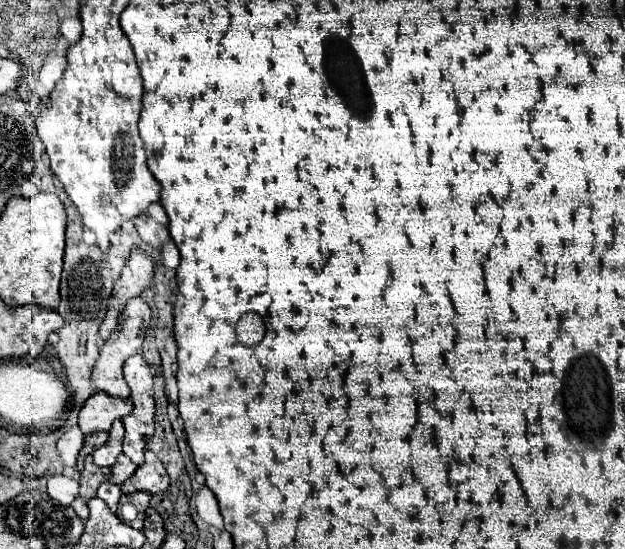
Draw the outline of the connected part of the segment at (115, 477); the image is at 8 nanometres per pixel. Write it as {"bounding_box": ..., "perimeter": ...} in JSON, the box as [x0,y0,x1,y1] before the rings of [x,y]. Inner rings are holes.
{"bounding_box":[110,455,136,485],"perimeter":[[[120,455],[118,463],[112,467],[112,479],[110,481],[116,485],[122,485],[134,471],[136,471],[136,465],[126,455]]]}

